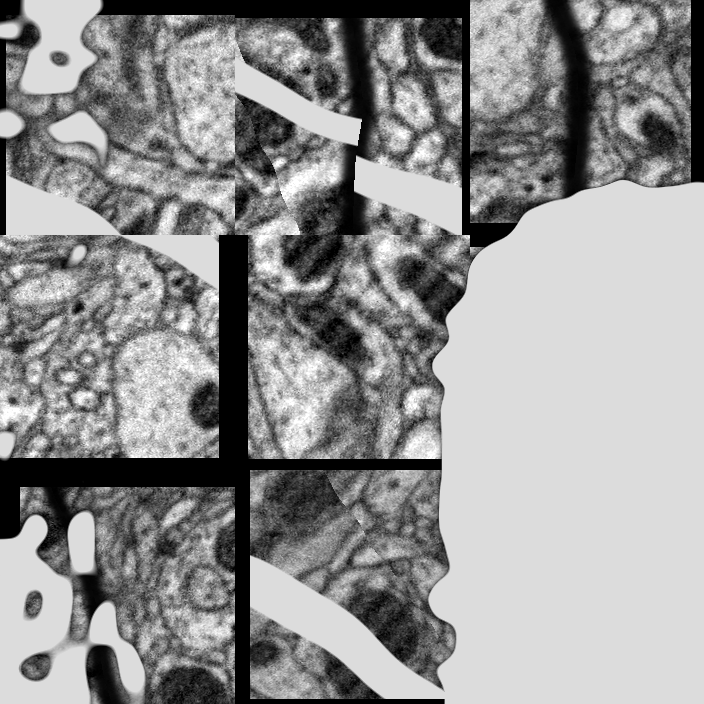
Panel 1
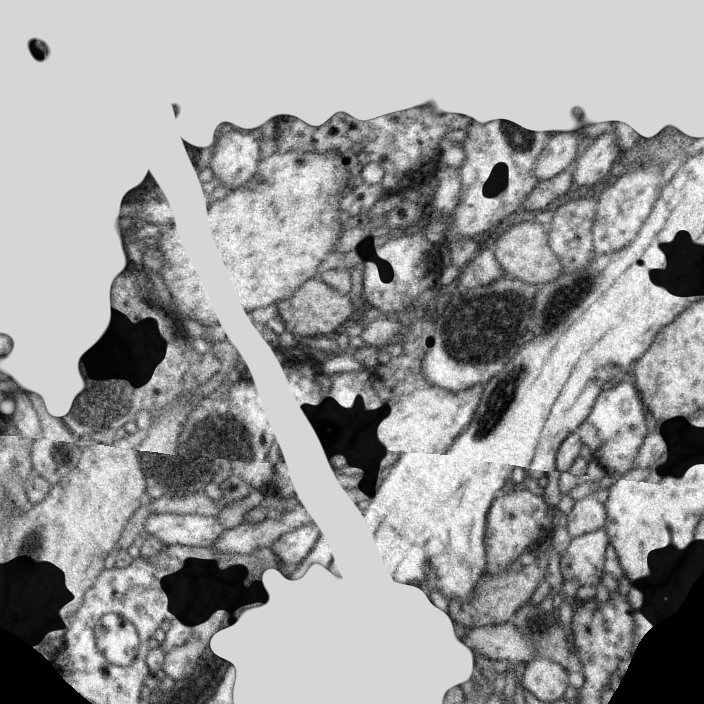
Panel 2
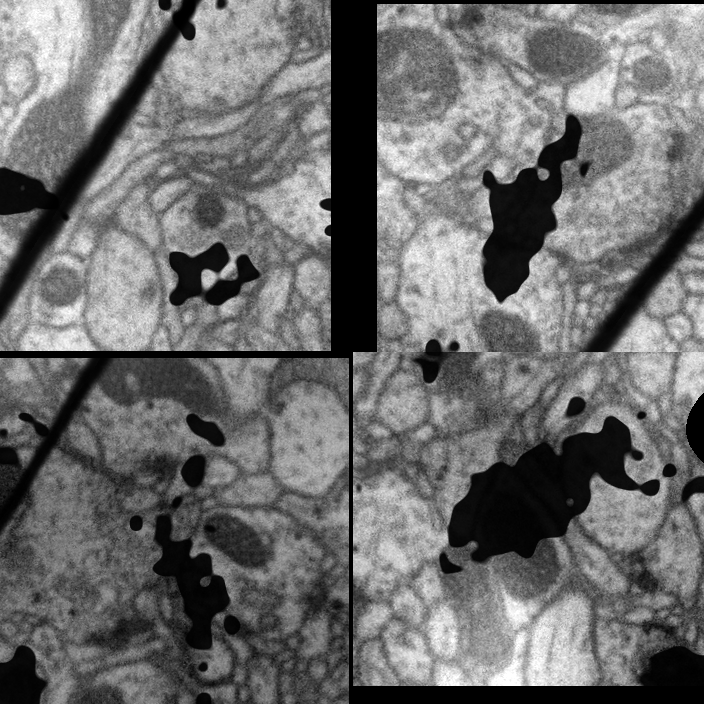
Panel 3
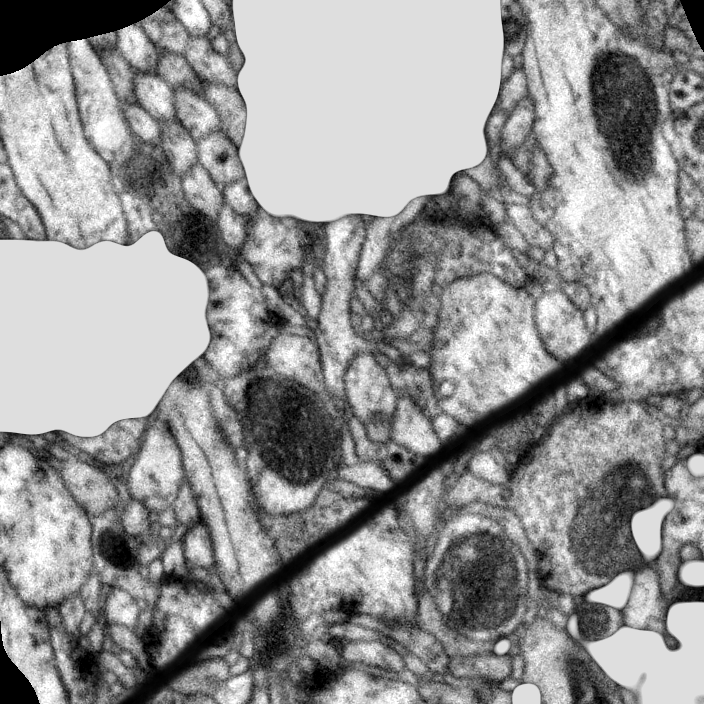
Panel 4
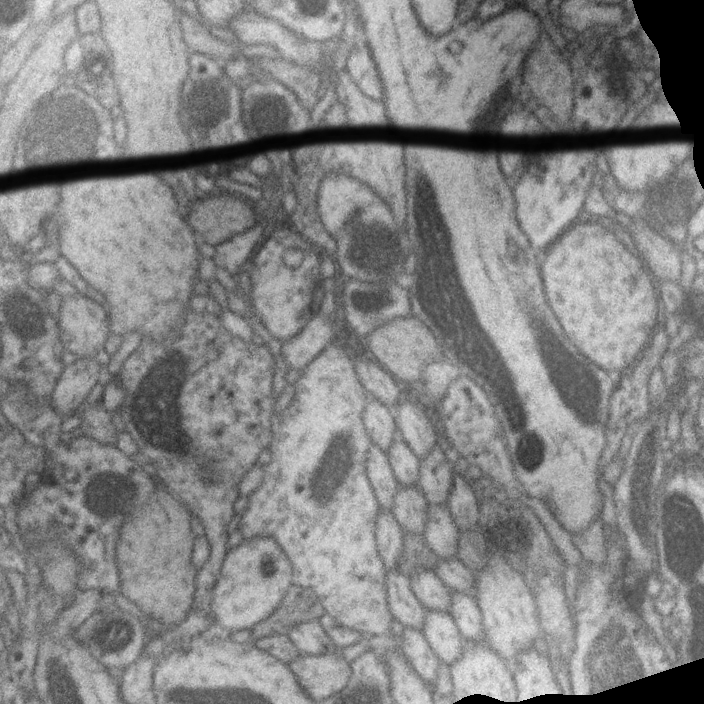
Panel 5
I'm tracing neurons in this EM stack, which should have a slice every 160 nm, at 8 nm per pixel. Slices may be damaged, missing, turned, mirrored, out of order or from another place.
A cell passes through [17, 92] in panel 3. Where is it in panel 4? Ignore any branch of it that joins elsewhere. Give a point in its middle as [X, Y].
[699, 243]

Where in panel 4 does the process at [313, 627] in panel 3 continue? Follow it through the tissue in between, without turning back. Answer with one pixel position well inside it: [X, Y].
[122, 608]

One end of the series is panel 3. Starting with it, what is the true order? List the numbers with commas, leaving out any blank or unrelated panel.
3, 4, 2, 5, 1

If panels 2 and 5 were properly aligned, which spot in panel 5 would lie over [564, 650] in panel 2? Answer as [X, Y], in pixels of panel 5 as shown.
[610, 20]

